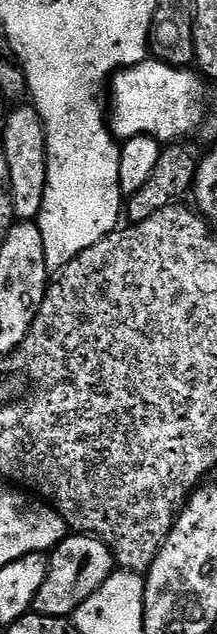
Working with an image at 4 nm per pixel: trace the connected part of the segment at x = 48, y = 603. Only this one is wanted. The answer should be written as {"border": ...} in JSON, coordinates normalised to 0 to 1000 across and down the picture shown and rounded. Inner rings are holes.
{"border":[[[336,841],[235,869],[207,920],[175,929],[161,967],[235,975],[346,970],[406,942],[525,904],[525,875],[475,849]]]}

